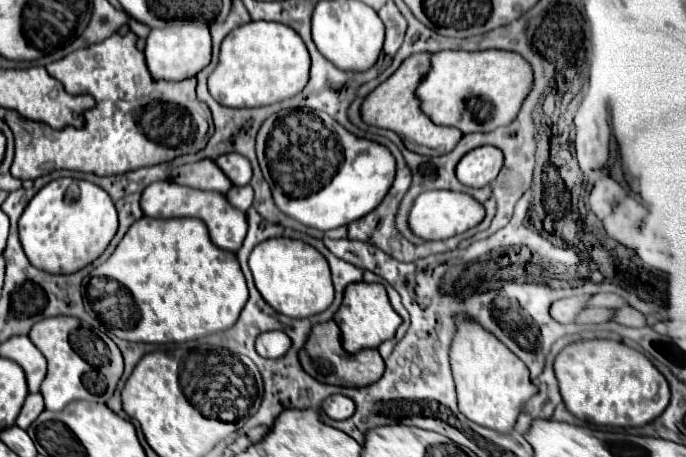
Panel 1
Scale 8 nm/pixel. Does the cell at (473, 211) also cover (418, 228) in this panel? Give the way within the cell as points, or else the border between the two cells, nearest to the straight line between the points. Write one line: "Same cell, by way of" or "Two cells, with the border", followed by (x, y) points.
Same cell, by way of (446, 223)

